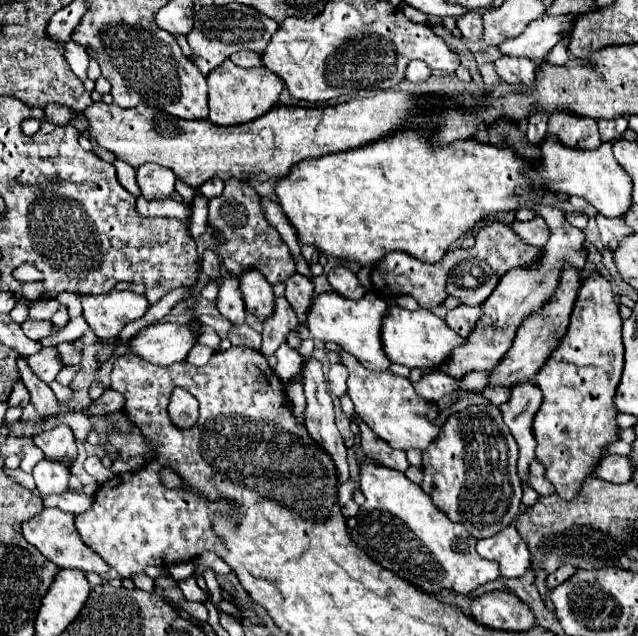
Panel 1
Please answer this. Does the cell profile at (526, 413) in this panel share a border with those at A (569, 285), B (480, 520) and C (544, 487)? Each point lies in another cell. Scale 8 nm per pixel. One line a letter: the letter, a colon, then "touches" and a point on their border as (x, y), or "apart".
A: touches (519, 382)
B: touches (517, 451)
C: touches (529, 486)

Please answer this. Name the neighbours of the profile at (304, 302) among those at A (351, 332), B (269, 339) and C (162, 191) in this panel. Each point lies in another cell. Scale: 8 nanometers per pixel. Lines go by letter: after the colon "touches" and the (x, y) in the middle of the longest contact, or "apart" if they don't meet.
A: touches (308, 311)
B: touches (292, 309)
C: apart

